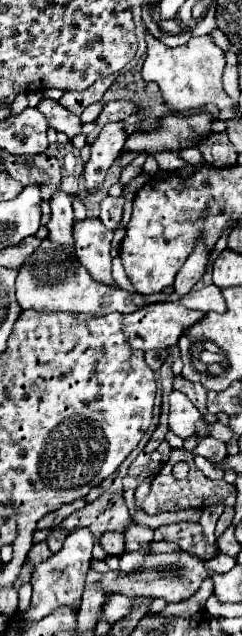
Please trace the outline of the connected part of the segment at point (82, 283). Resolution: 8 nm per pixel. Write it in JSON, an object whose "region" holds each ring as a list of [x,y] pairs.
{"region":[[[44,238],[40,242],[40,246],[32,252],[32,256],[18,268],[18,276],[16,276],[16,298],[18,304],[26,310],[70,310],[70,312],[84,312],[84,314],[92,314],[92,316],[100,316],[100,314],[108,314],[108,312],[132,312],[134,308],[140,308],[142,304],[148,302],[176,302],[176,304],[184,304],[188,302],[190,310],[216,310],[216,312],[224,312],[226,304],[224,304],[224,296],[220,294],[220,290],[212,284],[212,286],[204,286],[198,292],[188,292],[186,296],[180,296],[176,292],[172,294],[132,294],[128,290],[122,290],[118,286],[108,286],[102,282],[96,282],[90,272],[76,260],[76,252],[68,246],[68,244],[58,244],[50,238]]]}

